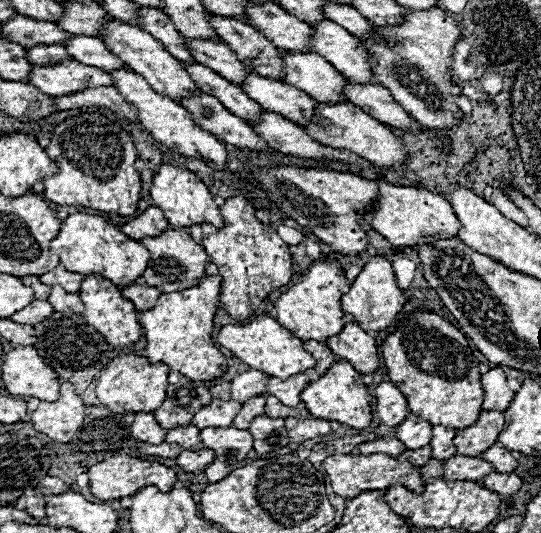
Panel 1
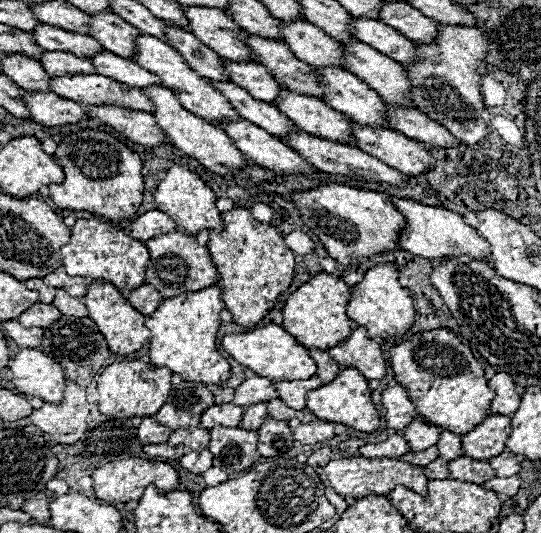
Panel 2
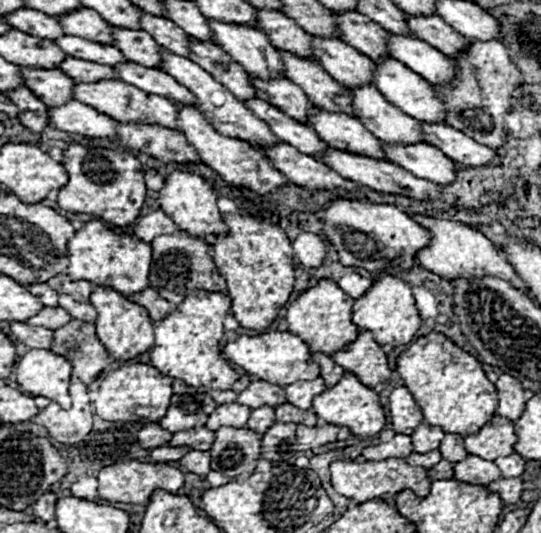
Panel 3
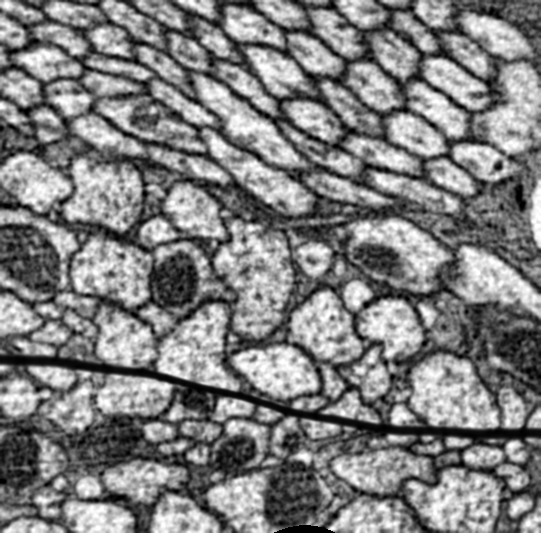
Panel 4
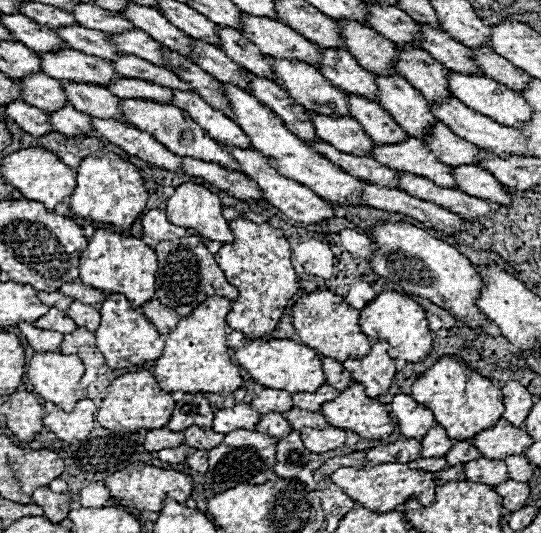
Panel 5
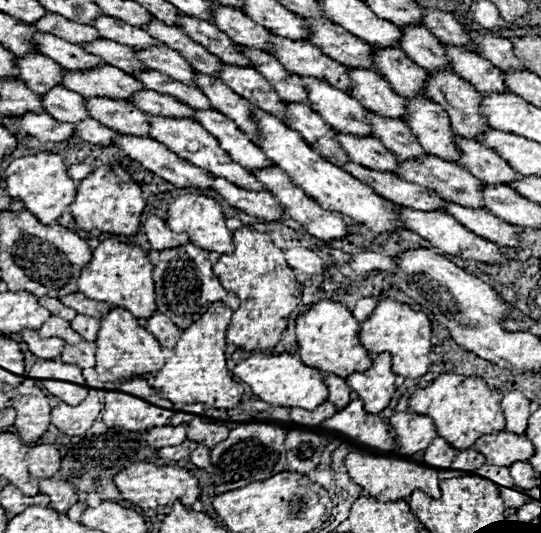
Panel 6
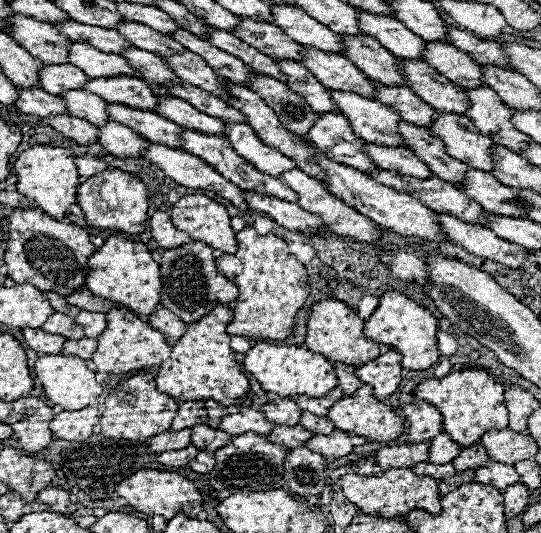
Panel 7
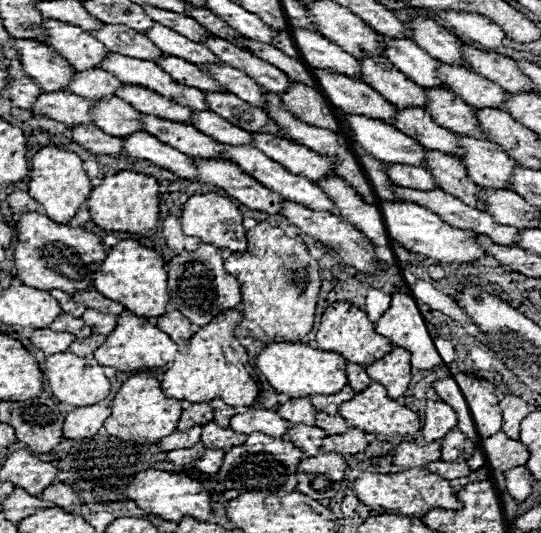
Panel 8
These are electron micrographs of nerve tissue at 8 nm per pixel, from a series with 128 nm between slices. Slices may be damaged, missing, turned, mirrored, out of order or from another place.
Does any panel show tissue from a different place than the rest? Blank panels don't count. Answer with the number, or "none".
none

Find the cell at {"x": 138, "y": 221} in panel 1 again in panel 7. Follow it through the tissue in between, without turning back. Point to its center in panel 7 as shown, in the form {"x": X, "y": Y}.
{"x": 164, "y": 231}

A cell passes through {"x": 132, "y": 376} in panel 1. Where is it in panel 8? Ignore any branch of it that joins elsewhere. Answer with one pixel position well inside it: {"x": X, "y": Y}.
{"x": 141, "y": 412}

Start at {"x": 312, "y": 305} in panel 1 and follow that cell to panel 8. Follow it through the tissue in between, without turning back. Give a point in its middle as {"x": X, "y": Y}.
{"x": 345, "y": 329}

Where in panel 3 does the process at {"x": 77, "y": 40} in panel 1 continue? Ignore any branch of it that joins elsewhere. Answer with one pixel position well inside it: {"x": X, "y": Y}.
{"x": 158, "y": 82}

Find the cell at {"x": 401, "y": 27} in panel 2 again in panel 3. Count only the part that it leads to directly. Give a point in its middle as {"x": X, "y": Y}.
{"x": 433, "y": 30}

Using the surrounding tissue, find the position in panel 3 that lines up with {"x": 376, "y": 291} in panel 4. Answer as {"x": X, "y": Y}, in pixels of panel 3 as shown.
{"x": 377, "y": 286}

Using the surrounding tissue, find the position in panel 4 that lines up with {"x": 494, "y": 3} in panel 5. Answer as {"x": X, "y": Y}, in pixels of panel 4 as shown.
{"x": 494, "y": 6}

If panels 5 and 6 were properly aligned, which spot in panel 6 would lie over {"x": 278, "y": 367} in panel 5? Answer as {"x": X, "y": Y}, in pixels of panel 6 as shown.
{"x": 274, "y": 380}

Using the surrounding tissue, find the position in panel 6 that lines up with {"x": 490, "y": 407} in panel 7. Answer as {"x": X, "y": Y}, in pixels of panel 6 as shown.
{"x": 488, "y": 413}

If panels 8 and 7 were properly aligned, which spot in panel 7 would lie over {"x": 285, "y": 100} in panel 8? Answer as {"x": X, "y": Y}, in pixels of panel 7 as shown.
{"x": 273, "y": 105}

